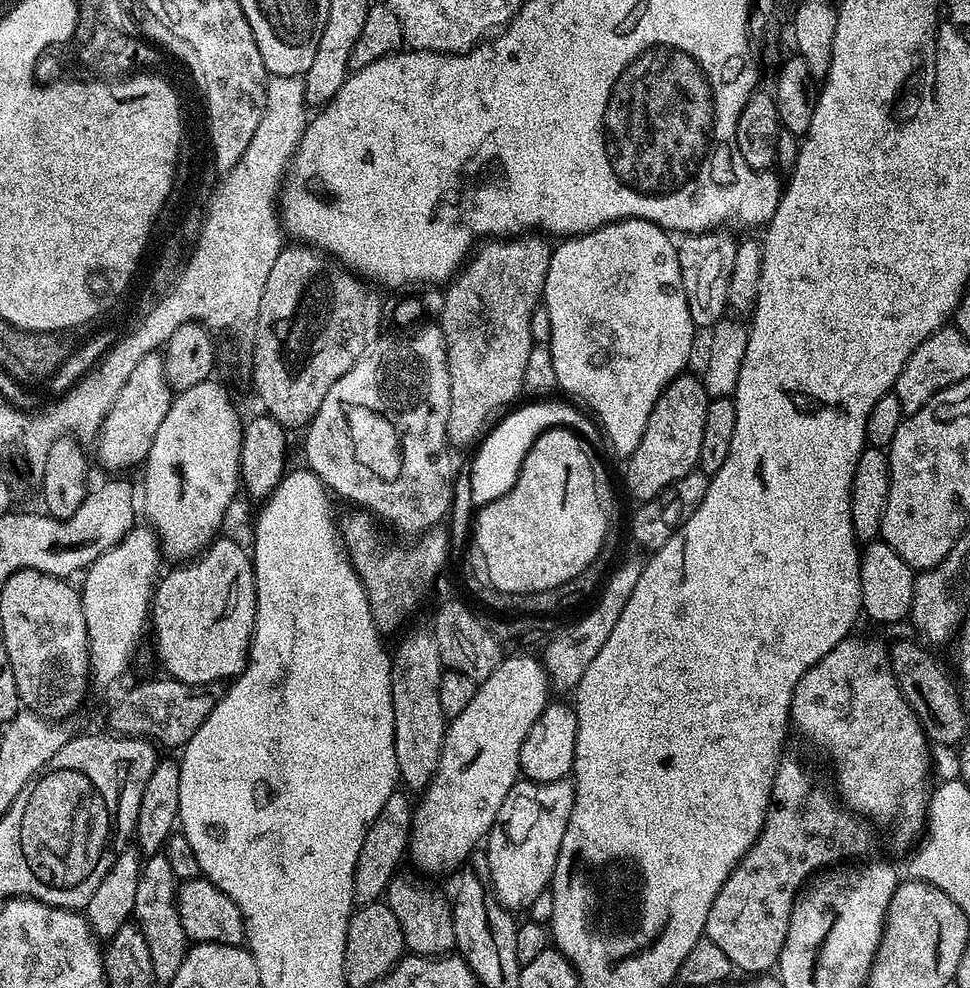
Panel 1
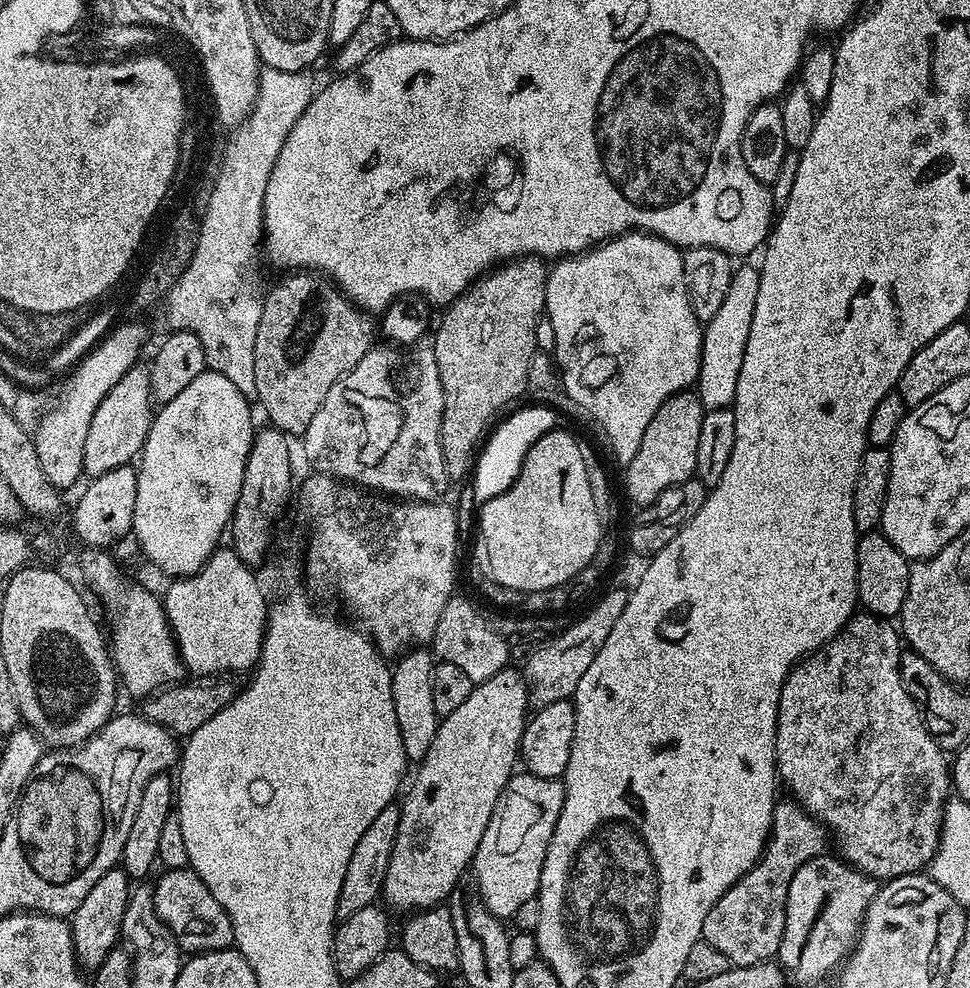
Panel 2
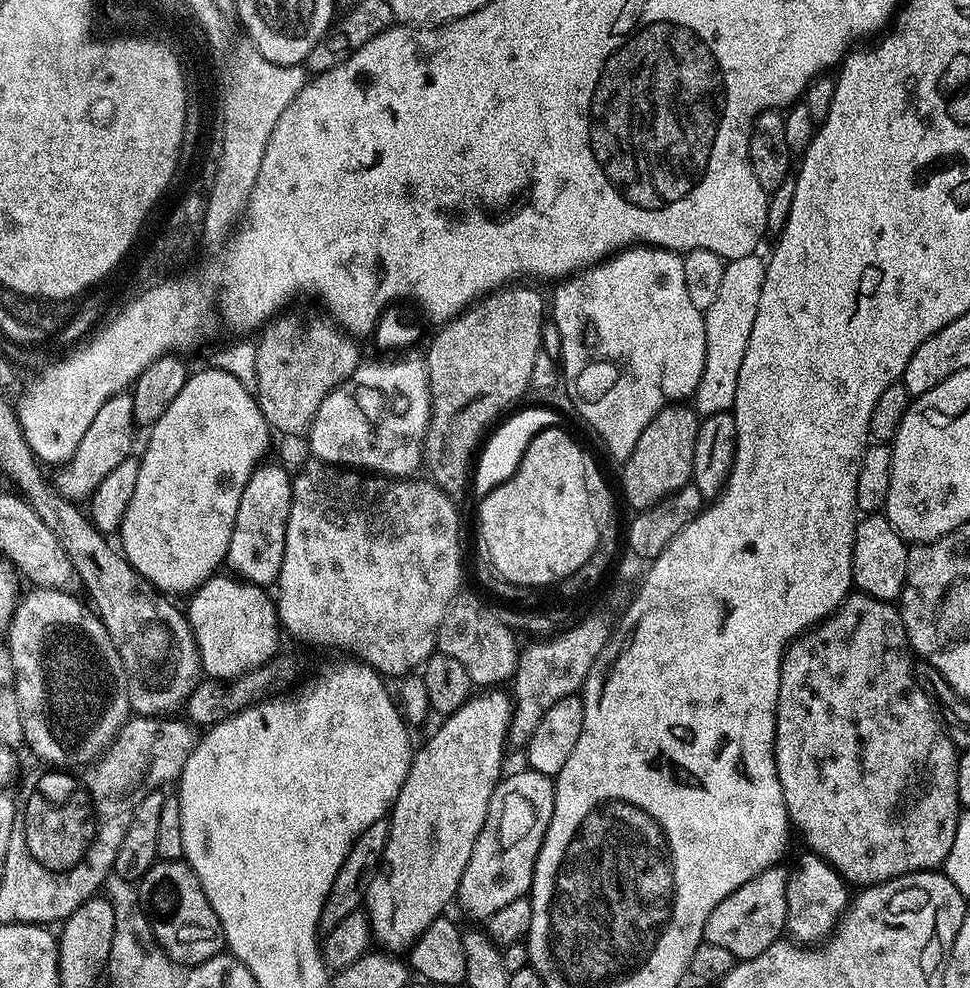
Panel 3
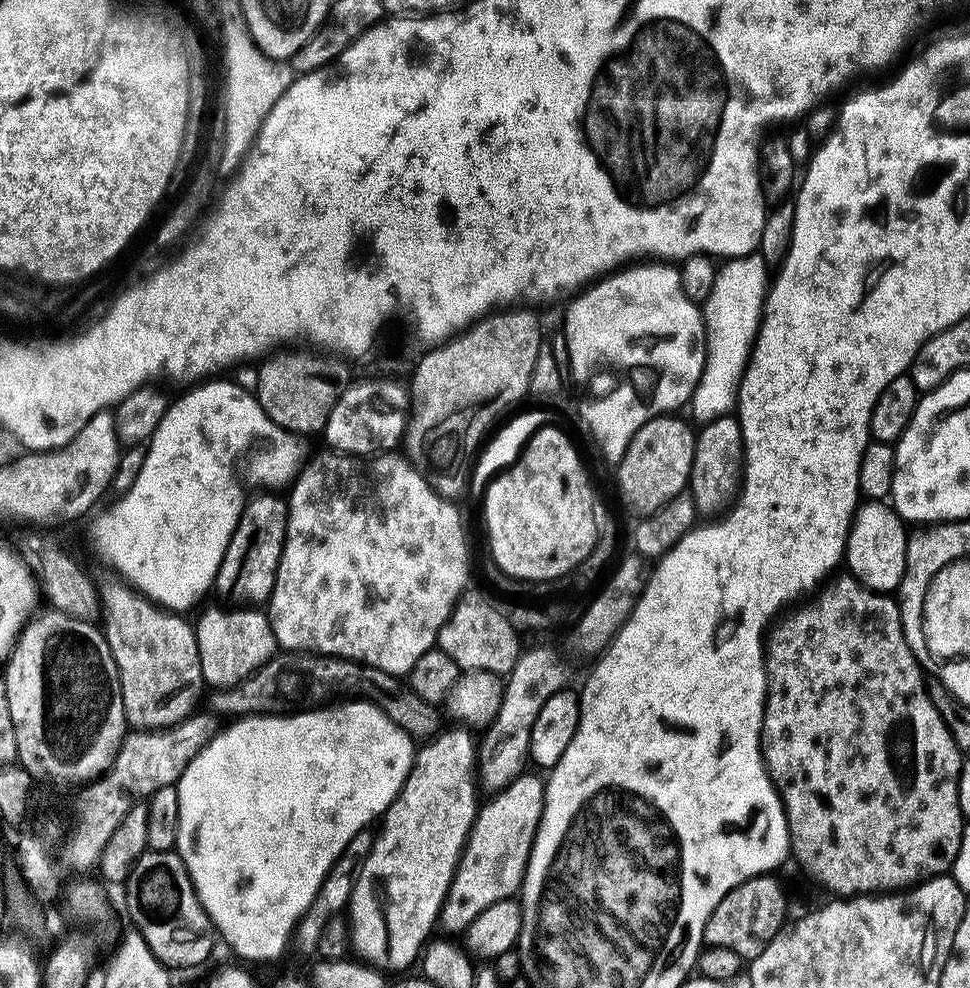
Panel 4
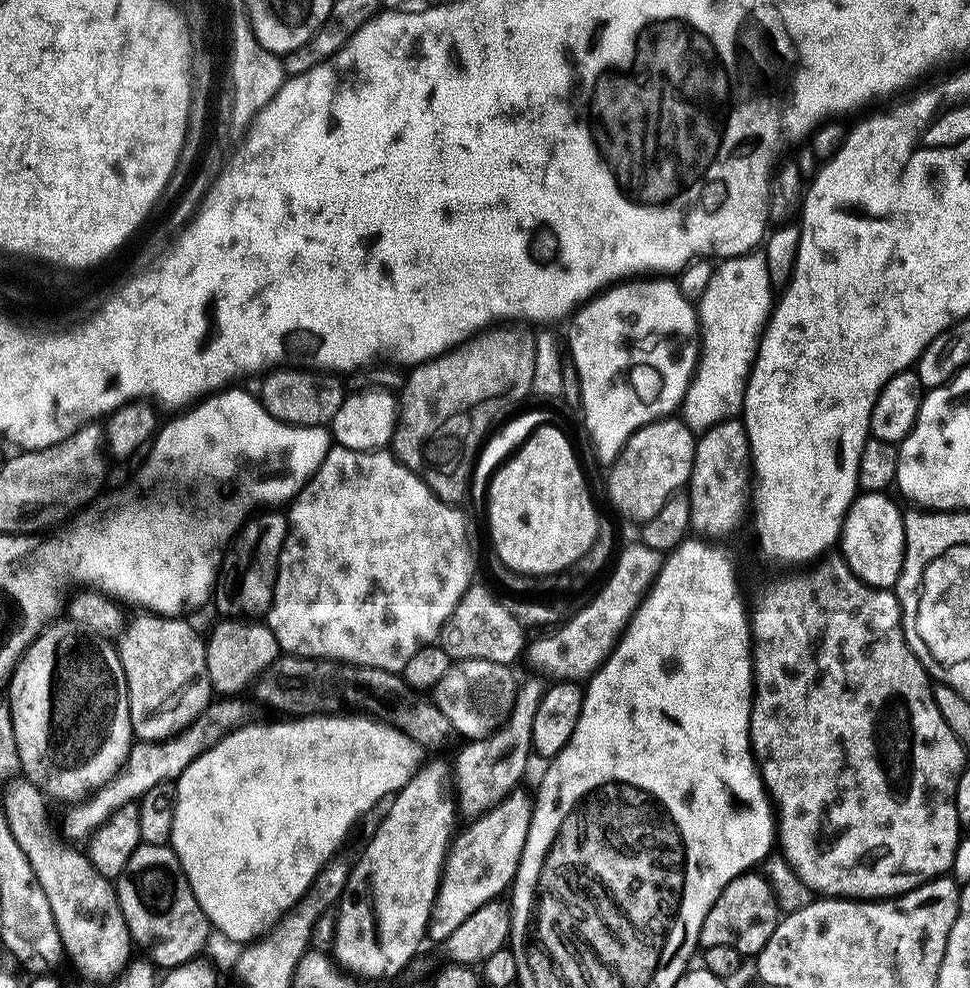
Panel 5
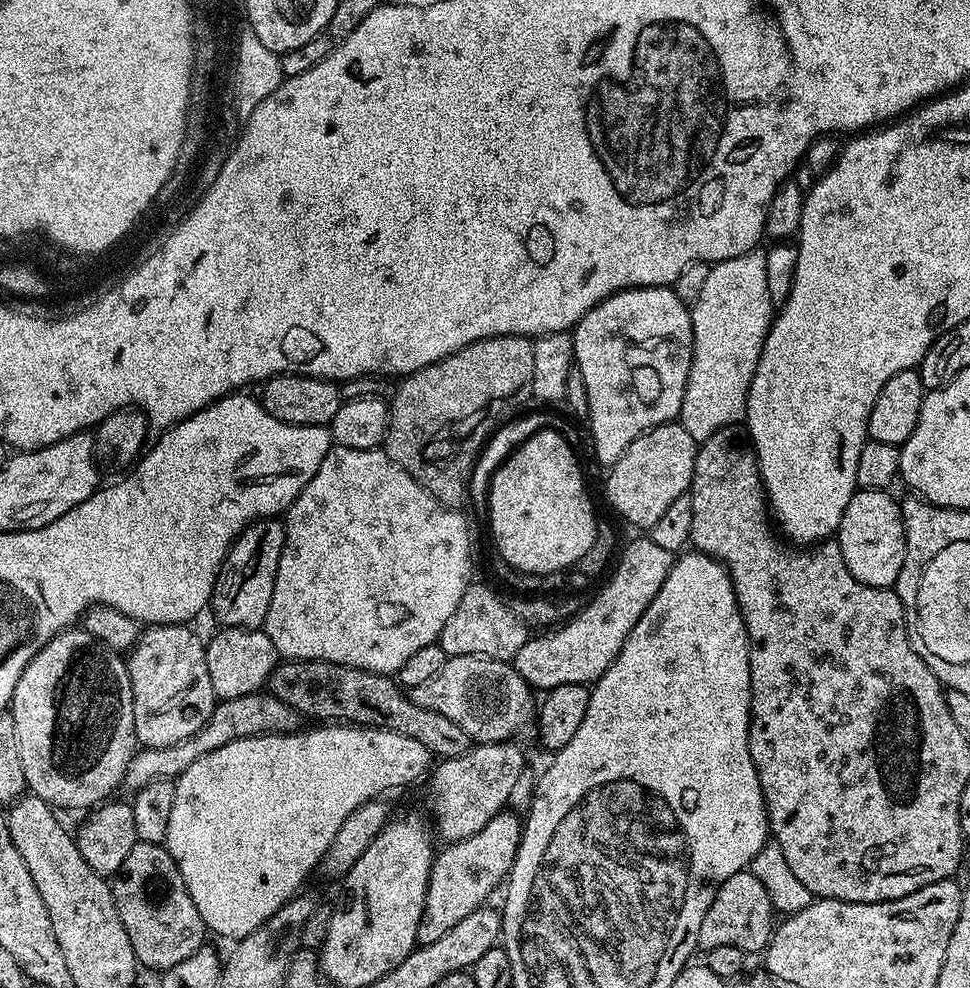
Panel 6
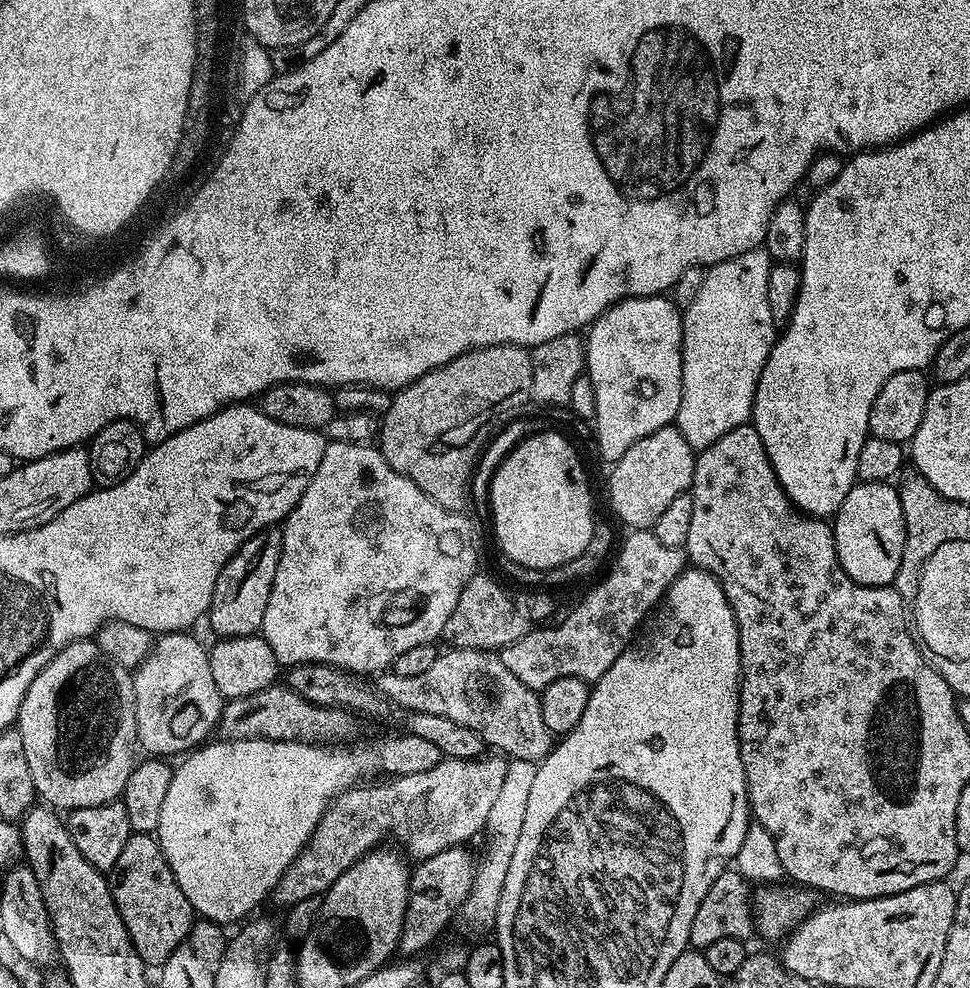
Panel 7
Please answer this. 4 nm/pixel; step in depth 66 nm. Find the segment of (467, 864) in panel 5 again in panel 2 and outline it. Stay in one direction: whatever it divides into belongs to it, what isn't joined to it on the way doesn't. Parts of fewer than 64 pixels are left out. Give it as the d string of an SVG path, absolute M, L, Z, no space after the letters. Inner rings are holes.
M527 770L521 773L512 775L500 793L470 865L480 891L479 903L485 912L501 918L512 915L537 895L544 855L564 805L564 785L559 779L547 780Z

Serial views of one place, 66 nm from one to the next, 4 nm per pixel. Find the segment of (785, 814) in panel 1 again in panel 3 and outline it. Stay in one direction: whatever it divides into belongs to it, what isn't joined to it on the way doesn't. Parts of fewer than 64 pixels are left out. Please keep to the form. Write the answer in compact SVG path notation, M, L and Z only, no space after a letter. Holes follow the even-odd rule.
M776 866L764 869L742 886L738 886L726 898L719 900L704 922L704 940L720 946L737 961L752 960L777 943L781 939L780 931L784 928L784 920L786 921L786 876L778 869Z

